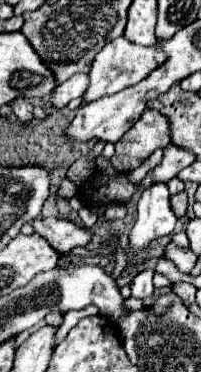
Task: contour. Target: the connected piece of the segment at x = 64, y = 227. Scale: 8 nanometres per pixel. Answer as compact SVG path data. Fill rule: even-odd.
M37 217L33 221L33 227L35 233L45 237L59 253L67 253L73 247L87 245L93 239L91 229L59 217Z

